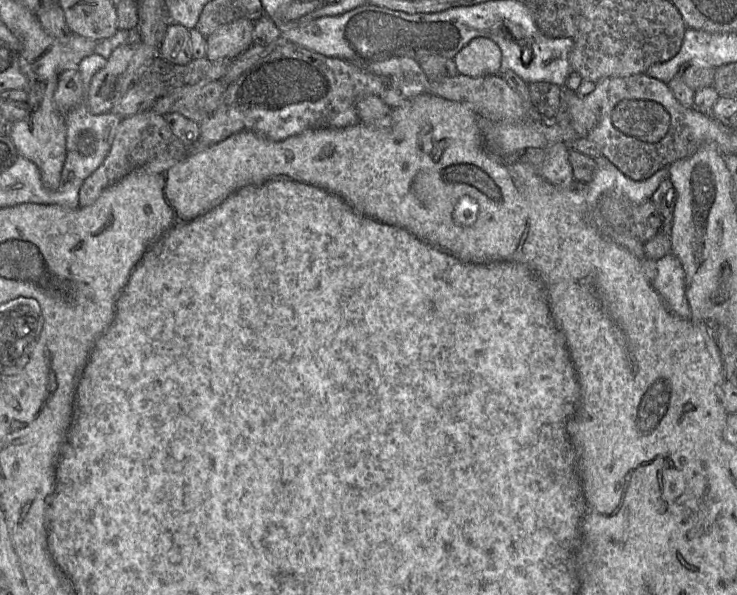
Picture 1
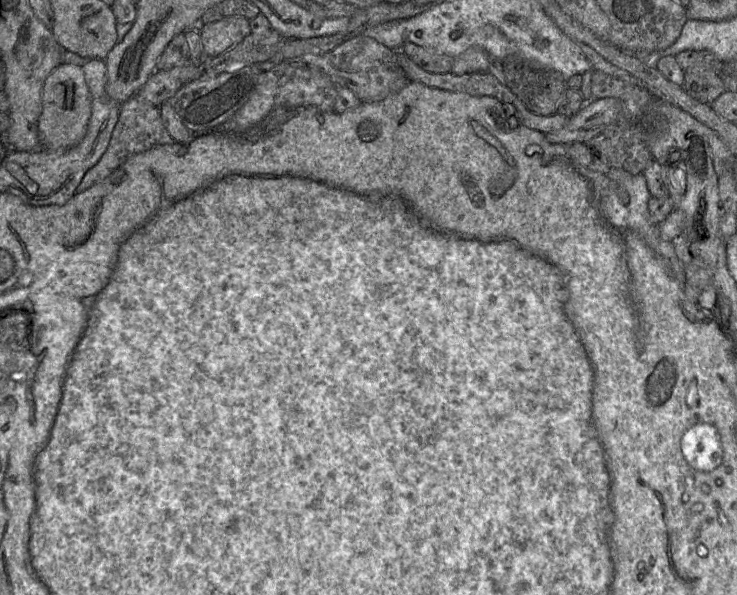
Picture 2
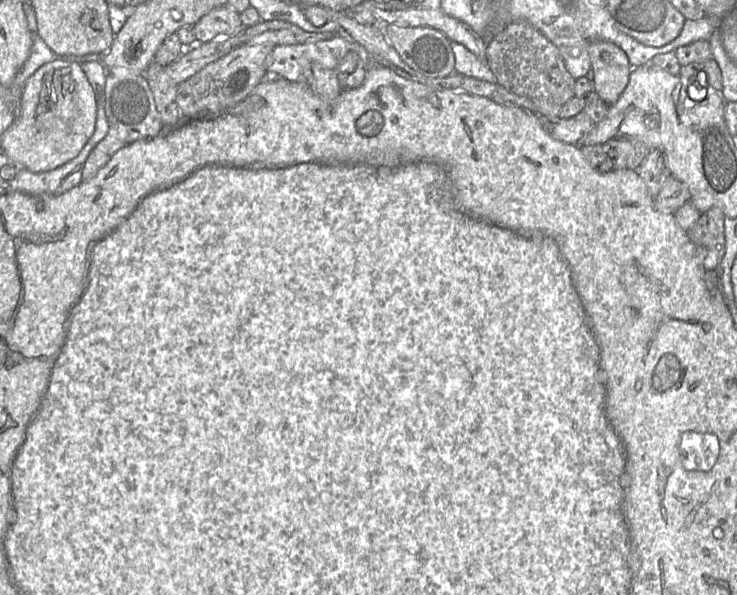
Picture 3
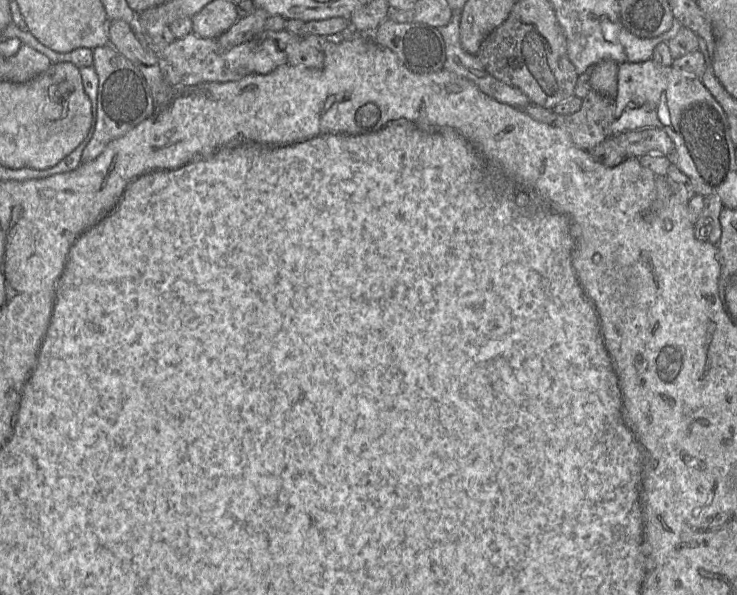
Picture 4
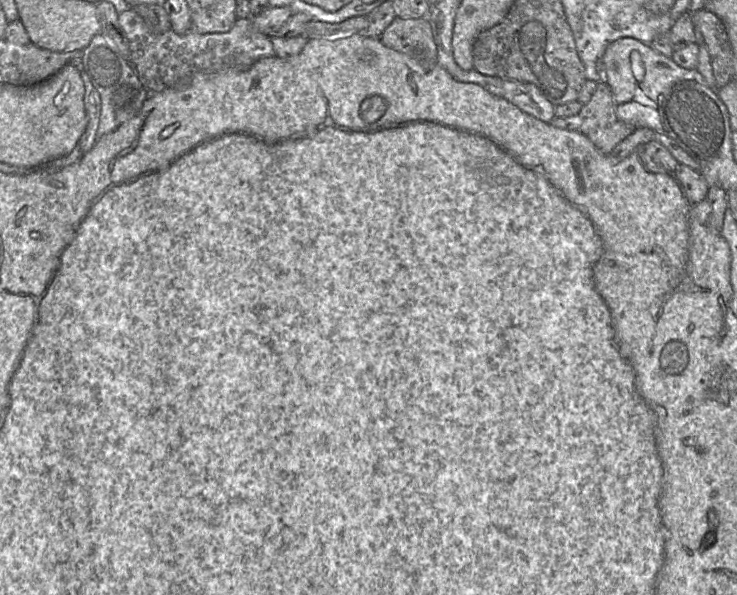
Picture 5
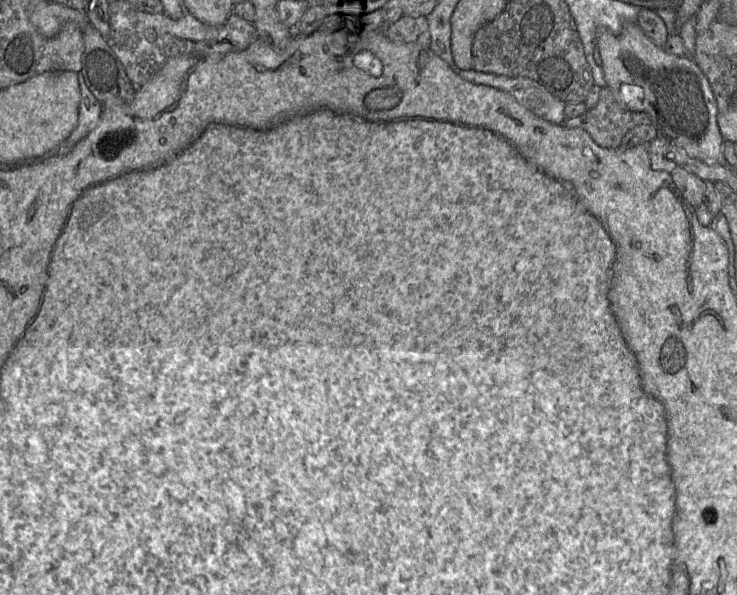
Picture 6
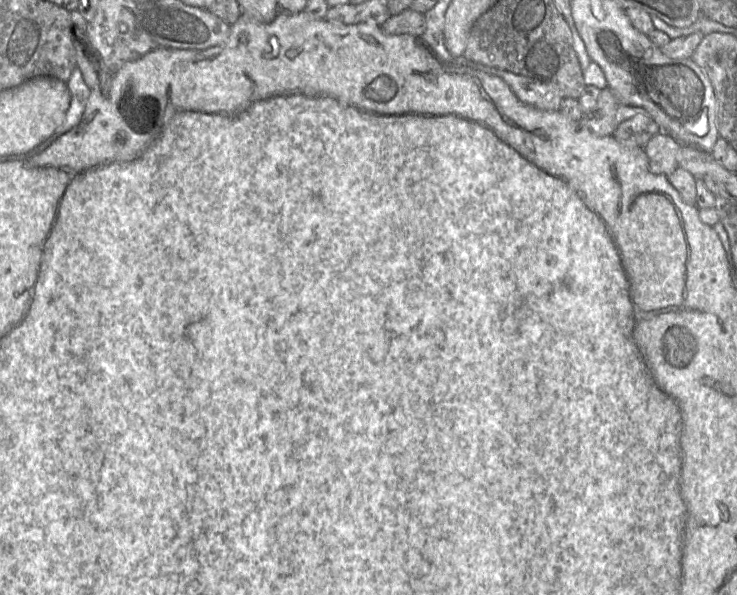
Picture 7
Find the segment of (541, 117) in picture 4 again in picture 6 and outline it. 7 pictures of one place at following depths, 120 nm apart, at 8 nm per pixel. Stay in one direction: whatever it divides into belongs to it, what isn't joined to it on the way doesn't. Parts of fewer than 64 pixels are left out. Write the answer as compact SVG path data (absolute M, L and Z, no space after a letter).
M605 86L601 89L597 104L582 115L566 118L561 125L567 128L582 128L592 140L603 148L616 148L624 135L633 127L651 124L649 116L621 108L612 91Z

